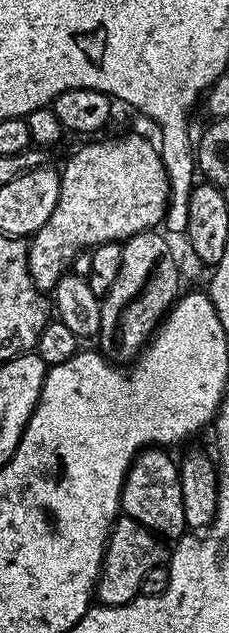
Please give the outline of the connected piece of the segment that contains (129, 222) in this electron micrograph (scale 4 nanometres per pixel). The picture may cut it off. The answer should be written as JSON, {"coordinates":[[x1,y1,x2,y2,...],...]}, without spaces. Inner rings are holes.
{"coordinates":[[127,135,124,139,107,139,104,143,91,143,95,141,87,141,83,148,68,161,64,167,61,167,59,177,59,196,57,197,57,205,53,205,53,213,49,213,49,221,45,221,45,225,41,225,41,229,37,229,34,235,30,236,27,243,27,268,29,269,29,277,33,281,33,285,41,293,54,292,55,282,61,276,68,274,71,262,75,259,78,251,86,252,88,249,101,245,102,243,123,243,129,237,133,237,142,231,150,231,158,228,163,221,163,214,167,212,167,194,171,192,169,189,169,181,165,173,165,165,160,148,154,142,150,143,147,139,142,139,139,135]]}

